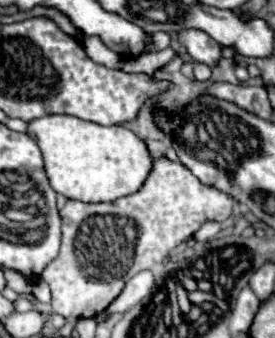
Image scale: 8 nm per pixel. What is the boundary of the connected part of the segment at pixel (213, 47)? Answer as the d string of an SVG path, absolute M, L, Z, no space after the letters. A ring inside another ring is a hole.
M184 29L182 33L176 33L176 39L186 47L188 55L198 63L206 63L212 67L222 57L220 45L200 29Z

